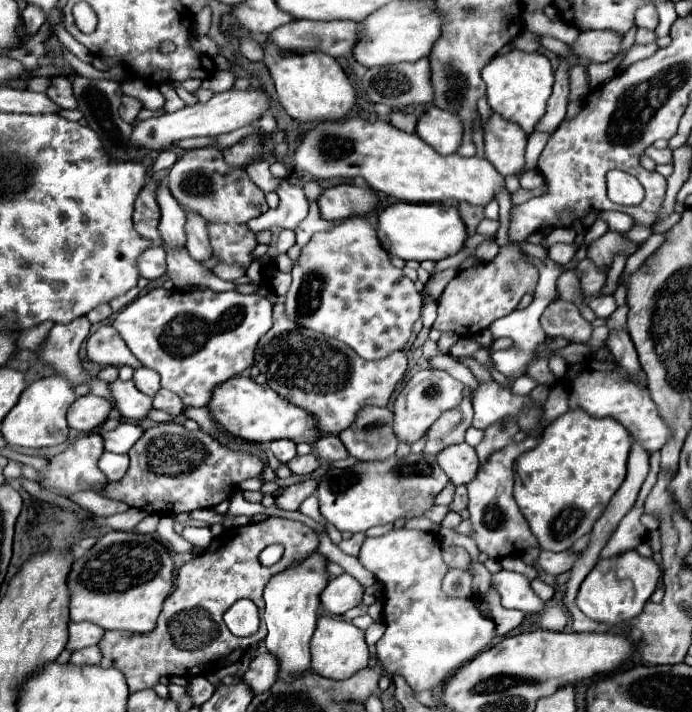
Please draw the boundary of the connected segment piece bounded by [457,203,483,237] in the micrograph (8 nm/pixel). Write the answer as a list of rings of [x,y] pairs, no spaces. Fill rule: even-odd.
[[[459,203],[457,207],[459,207],[459,215],[461,215],[461,219],[463,219],[465,227],[467,227],[467,235],[473,237],[477,225],[483,219],[483,207],[469,207],[467,203]]]

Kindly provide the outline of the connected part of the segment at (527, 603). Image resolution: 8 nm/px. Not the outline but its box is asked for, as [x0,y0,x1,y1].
[493,571,545,613]

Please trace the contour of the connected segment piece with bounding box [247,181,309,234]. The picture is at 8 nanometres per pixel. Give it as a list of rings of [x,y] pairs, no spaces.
[[[287,181],[281,183],[281,187],[277,189],[279,195],[279,207],[269,209],[257,218],[251,219],[247,223],[247,227],[253,233],[262,230],[273,229],[297,229],[297,225],[307,217],[309,211],[309,201],[303,193],[301,187],[289,185]]]

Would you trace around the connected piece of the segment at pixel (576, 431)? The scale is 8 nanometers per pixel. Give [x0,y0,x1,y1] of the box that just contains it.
[515,409,631,549]

